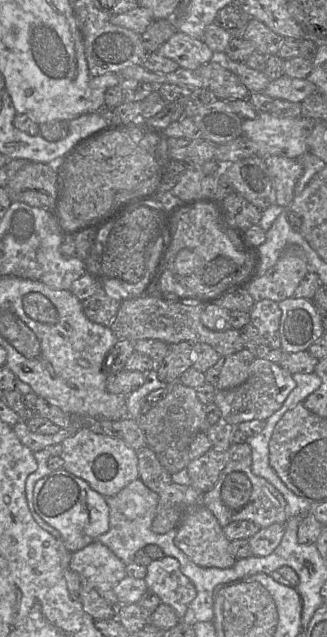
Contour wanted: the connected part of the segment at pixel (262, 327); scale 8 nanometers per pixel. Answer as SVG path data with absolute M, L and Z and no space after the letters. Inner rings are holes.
M263 299L254 303L250 311L250 320L259 332L261 344L272 349L281 349L280 319L281 310L277 302Z

